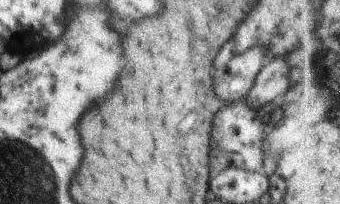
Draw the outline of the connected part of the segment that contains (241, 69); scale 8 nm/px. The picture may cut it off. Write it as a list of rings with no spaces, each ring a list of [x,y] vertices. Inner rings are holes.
[[[252,47],[241,55],[234,55],[227,67],[215,69],[213,87],[217,98],[232,103],[245,99],[266,63],[266,56],[267,53],[262,49]]]

